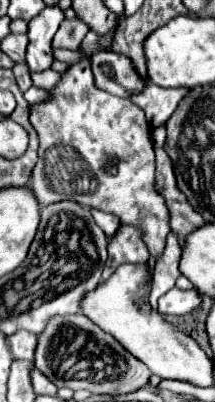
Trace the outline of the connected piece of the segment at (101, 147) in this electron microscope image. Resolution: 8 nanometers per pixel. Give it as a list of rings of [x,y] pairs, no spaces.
[[[87,59],[71,65],[65,81],[53,87],[51,95],[51,101],[33,105],[29,117],[39,135],[39,161],[29,179],[35,199],[39,205],[71,199],[89,209],[117,215],[123,225],[141,229],[147,251],[157,259],[169,233],[169,213],[163,197],[155,191],[153,143],[145,115],[135,103],[97,89]]]

